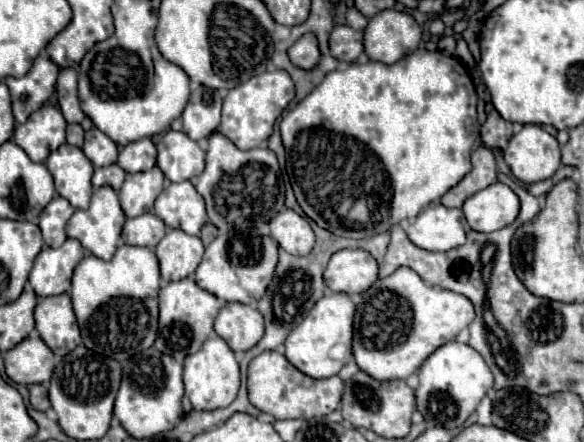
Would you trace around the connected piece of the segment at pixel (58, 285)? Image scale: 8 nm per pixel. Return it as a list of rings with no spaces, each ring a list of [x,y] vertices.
[[[68,238],[60,248],[44,246],[34,260],[30,286],[38,296],[56,296],[70,290],[74,266],[84,258],[84,248],[78,240]]]

